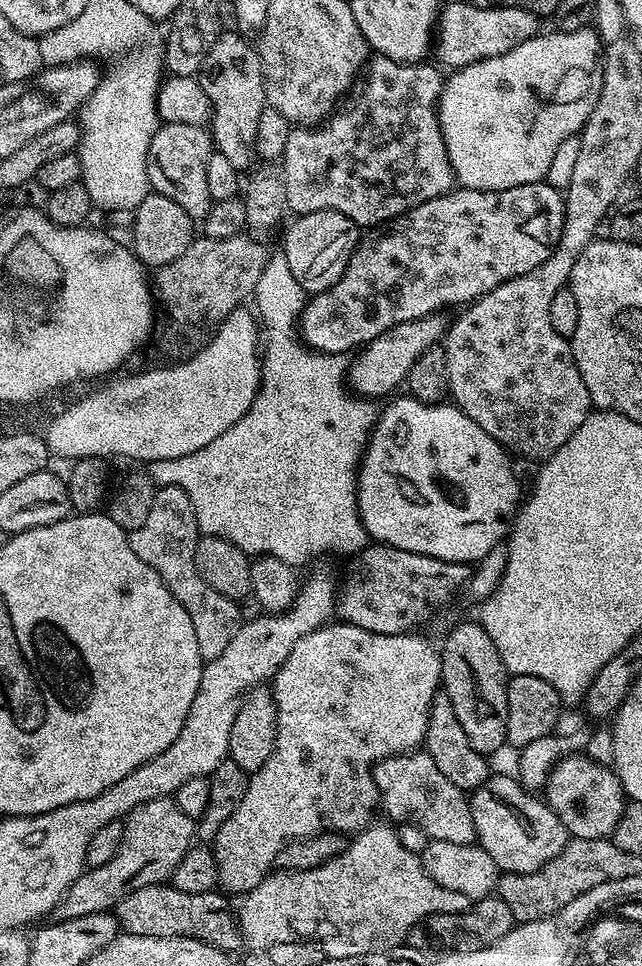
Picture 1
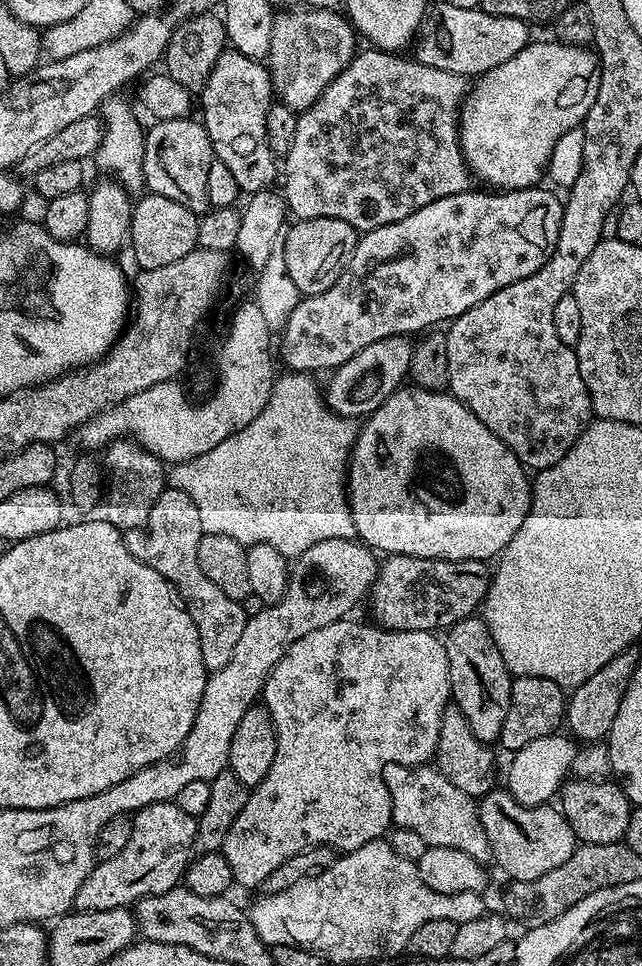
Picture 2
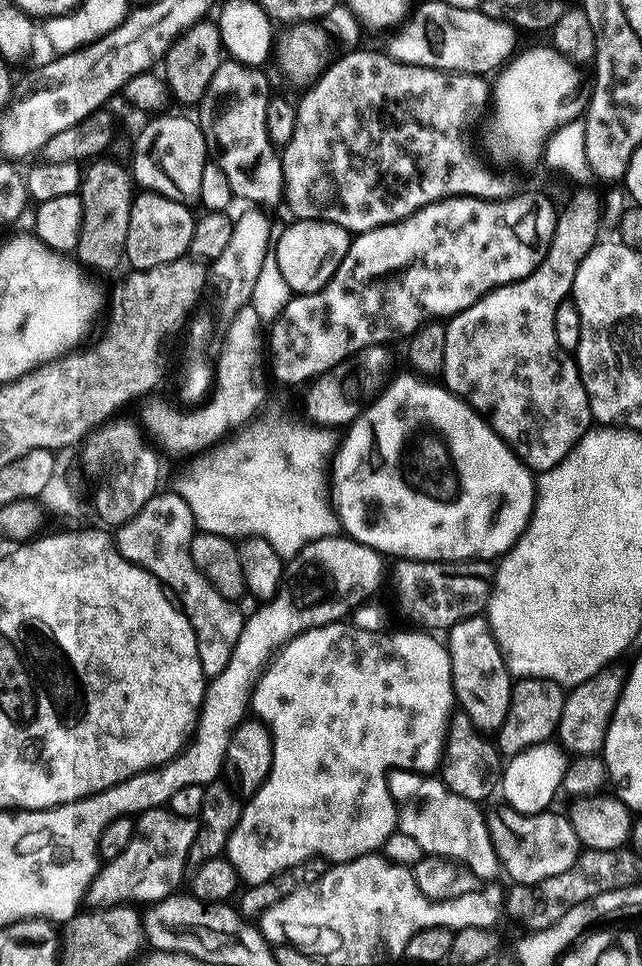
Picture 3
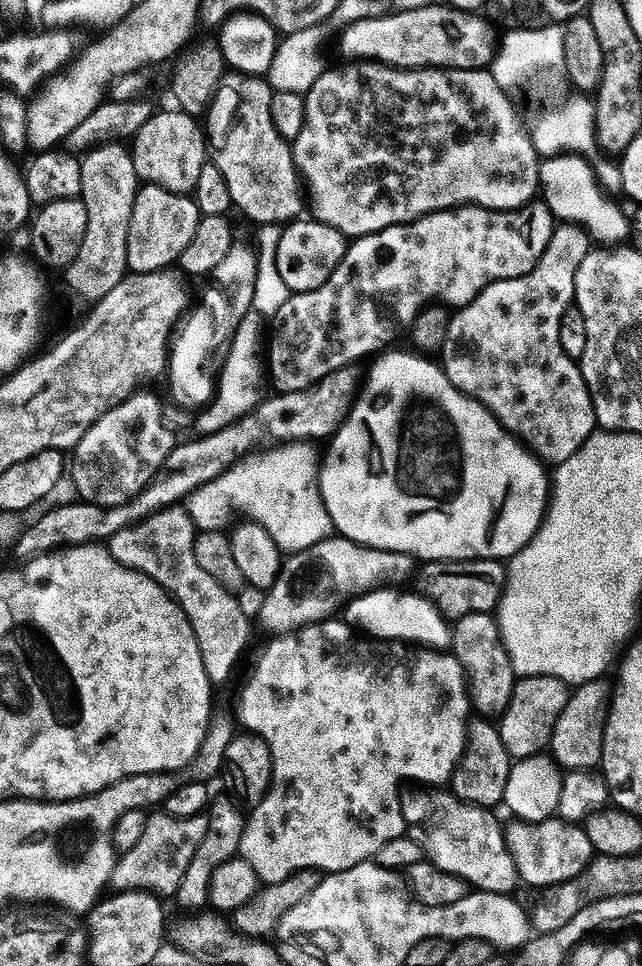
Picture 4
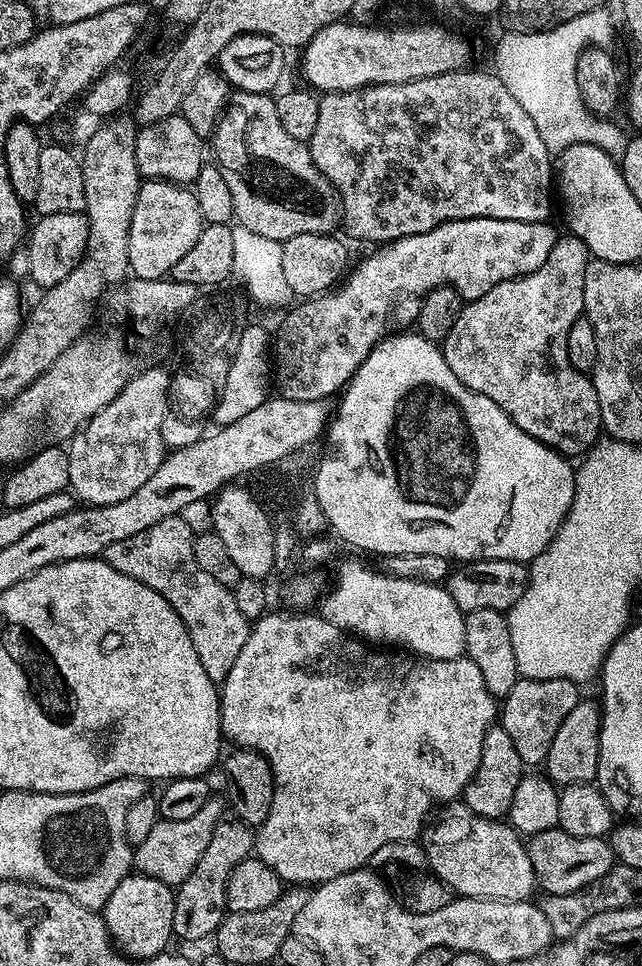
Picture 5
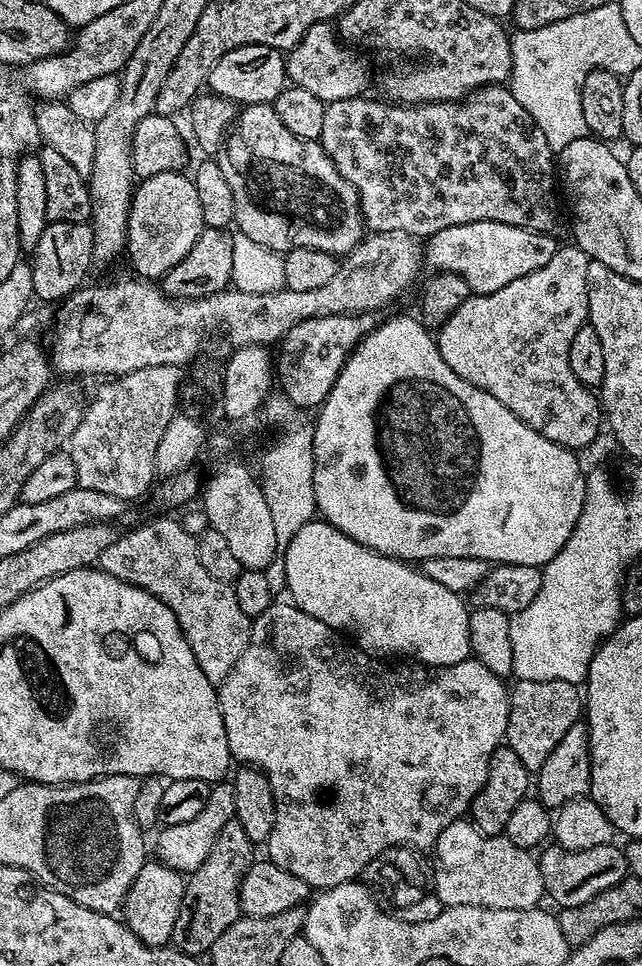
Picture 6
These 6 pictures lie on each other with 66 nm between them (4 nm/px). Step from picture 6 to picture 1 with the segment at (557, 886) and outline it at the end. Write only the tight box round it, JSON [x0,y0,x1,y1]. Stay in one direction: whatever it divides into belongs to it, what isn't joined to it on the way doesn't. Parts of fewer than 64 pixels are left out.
[471,775,569,874]

